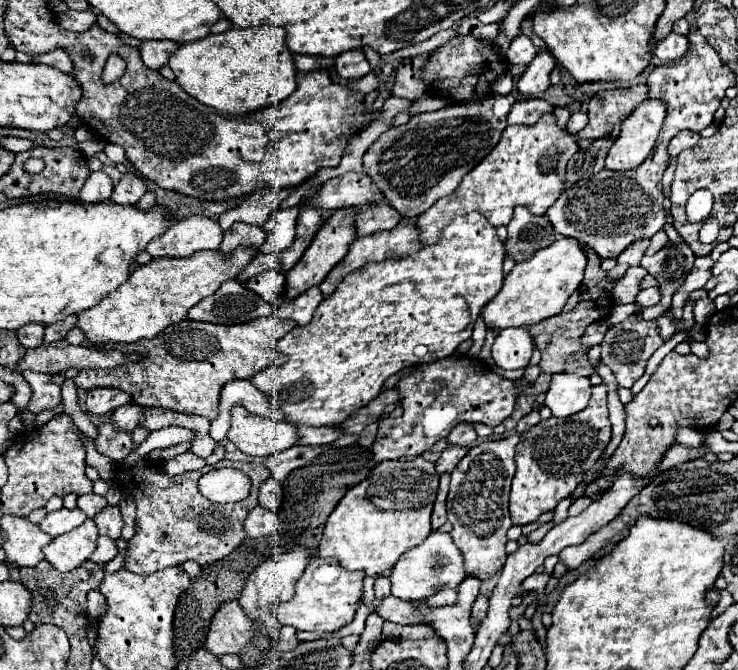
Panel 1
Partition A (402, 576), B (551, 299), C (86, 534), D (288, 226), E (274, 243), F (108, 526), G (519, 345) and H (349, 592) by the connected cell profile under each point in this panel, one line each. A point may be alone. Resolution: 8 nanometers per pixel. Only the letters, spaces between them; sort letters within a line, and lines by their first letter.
A
B
C
D E
F
G
H

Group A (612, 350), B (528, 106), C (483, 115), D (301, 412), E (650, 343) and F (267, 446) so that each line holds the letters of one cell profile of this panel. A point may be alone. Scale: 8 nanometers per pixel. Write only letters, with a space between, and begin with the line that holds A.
A E
B
C
D
F

